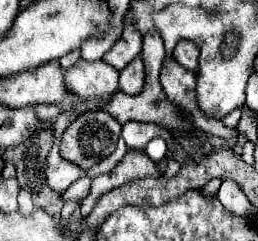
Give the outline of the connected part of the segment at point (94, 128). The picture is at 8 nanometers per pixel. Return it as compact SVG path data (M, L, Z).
M90 110L80 114L62 134L60 156L92 168L116 150L122 124L102 110Z

